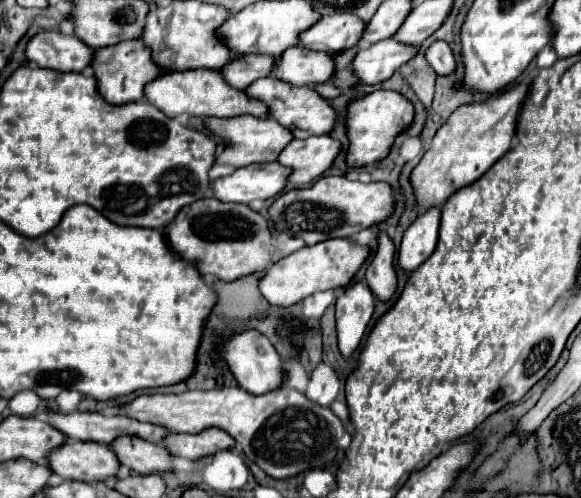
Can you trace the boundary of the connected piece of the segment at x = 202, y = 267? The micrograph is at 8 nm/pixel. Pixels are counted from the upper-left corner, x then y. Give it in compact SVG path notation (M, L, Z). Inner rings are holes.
M203 198L181 208L181 212L177 212L163 228L163 236L169 242L169 248L181 258L191 260L203 276L213 274L227 282L261 272L273 250L273 238L265 216L245 204L225 204L215 198Z

